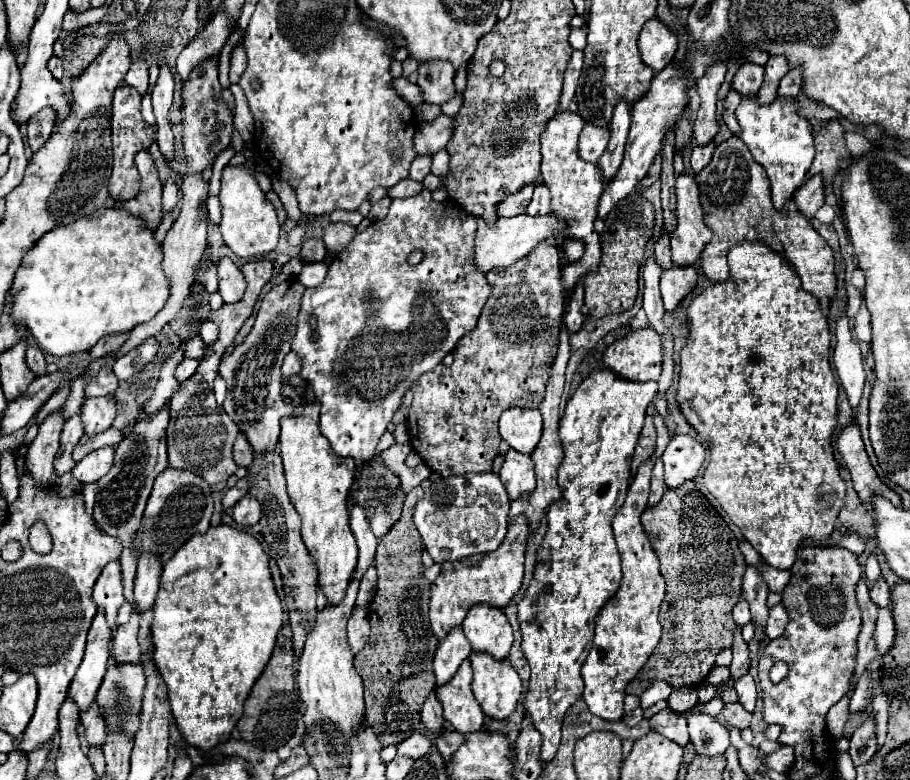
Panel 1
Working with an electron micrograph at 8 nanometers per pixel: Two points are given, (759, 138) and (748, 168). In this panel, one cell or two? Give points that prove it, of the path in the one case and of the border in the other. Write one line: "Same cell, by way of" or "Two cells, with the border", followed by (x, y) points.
Two cells, with the border (739, 137), (751, 151), (753, 158), (763, 166), (764, 171), (767, 173), (773, 206), (776, 209), (782, 210), (782, 207), (793, 199)

